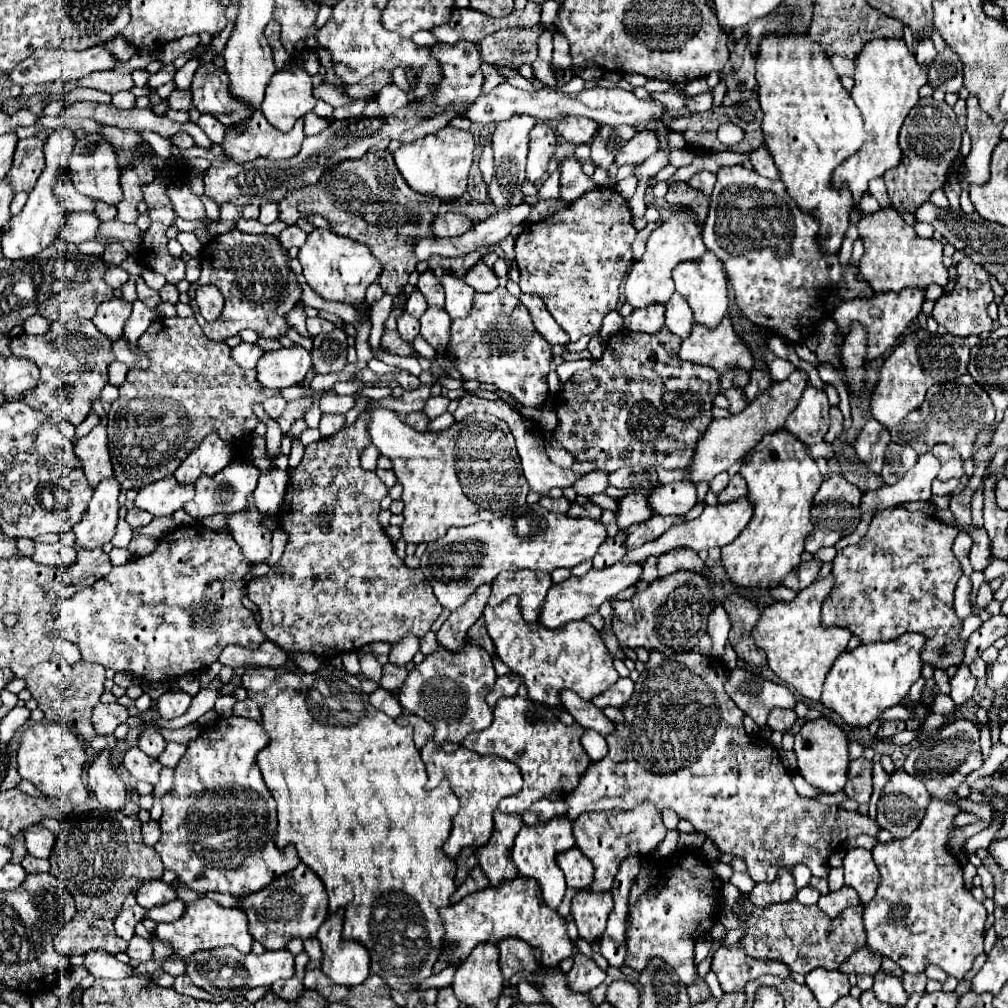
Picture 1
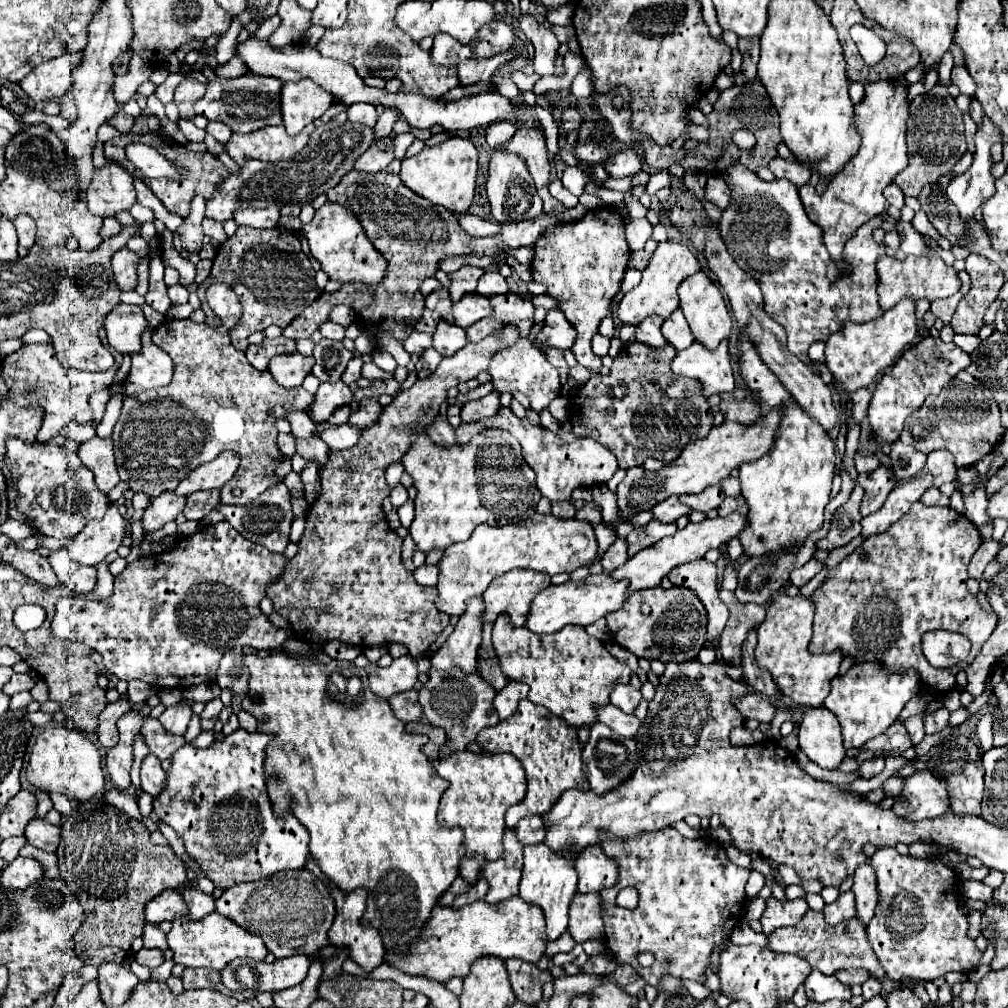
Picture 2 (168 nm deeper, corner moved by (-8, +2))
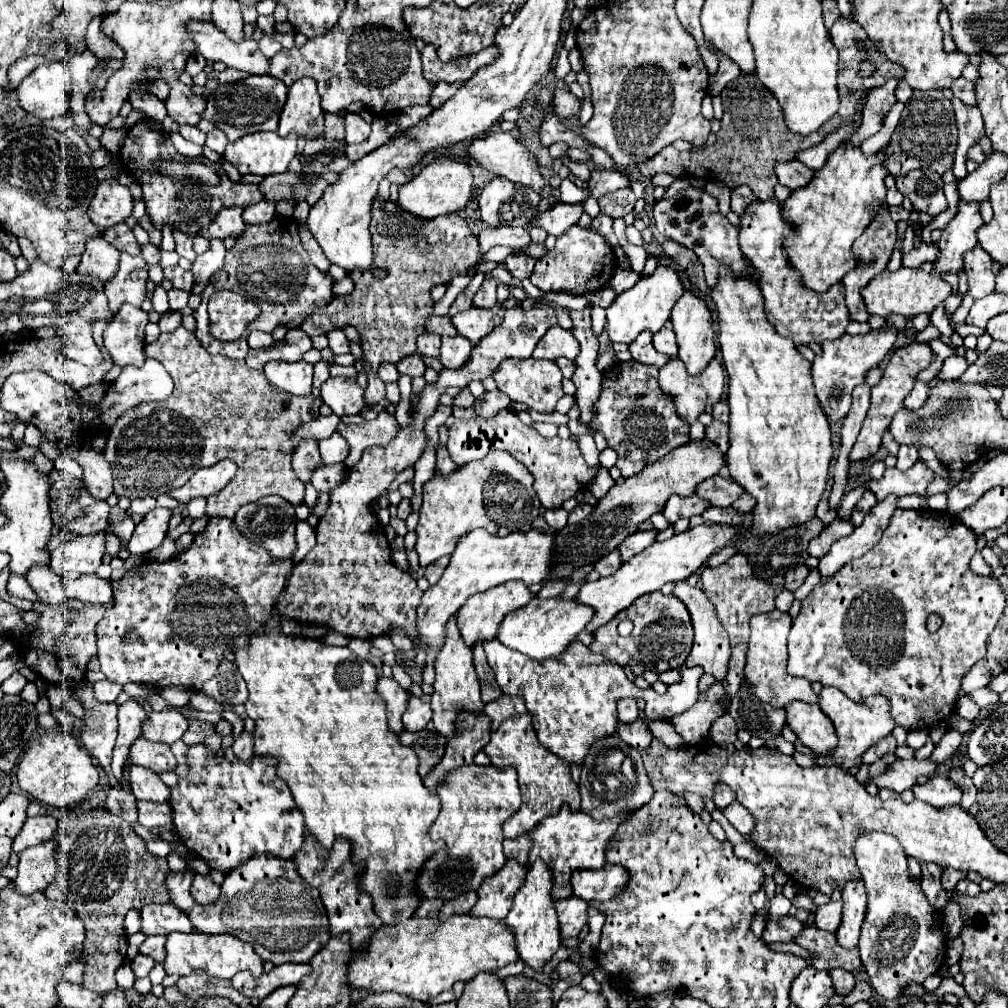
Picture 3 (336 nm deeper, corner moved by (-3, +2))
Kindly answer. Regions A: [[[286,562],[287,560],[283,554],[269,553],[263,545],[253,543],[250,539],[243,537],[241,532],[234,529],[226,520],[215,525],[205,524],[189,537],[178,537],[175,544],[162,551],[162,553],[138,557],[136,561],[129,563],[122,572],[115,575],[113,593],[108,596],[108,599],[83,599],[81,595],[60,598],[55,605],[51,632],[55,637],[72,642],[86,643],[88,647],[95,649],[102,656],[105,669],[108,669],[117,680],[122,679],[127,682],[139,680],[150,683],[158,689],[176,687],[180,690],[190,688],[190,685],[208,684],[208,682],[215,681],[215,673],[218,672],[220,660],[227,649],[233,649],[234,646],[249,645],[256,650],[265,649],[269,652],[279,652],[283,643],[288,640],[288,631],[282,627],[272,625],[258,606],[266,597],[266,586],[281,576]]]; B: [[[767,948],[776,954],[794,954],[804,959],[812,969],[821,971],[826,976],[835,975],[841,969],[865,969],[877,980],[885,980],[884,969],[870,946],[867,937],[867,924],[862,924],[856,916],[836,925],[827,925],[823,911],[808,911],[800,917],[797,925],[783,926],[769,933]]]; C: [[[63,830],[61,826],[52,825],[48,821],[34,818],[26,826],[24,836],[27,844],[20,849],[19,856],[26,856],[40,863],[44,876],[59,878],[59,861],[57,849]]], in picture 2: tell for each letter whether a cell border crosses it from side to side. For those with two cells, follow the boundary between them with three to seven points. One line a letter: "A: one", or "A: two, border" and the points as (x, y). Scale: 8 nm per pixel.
A: one
B: one
C: two, border (27, 844), (32, 844), (41, 850), (56, 852)

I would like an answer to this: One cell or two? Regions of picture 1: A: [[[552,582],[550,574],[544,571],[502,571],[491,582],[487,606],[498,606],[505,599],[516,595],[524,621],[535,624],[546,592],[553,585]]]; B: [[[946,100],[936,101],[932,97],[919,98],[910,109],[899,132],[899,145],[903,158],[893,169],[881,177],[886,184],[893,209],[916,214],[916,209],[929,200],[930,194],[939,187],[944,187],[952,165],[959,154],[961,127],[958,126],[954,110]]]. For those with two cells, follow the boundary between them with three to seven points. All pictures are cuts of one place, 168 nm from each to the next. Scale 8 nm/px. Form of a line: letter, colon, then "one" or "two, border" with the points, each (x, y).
A: one
B: one

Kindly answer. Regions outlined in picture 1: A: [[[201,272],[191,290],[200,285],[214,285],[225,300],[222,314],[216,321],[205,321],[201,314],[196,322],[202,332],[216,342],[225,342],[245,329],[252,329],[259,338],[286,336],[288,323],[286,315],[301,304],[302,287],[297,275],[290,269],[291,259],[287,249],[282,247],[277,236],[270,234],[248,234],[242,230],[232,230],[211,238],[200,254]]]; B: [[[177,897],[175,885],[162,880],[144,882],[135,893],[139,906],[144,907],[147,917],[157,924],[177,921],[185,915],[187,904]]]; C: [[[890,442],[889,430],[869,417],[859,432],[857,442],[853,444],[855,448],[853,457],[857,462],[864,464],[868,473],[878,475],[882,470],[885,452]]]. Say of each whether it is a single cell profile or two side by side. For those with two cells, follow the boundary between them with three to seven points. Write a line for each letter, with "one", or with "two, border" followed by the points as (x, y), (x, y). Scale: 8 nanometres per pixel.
A: one
B: two, border (177, 898), (161, 905), (150, 907), (147, 910)
C: one

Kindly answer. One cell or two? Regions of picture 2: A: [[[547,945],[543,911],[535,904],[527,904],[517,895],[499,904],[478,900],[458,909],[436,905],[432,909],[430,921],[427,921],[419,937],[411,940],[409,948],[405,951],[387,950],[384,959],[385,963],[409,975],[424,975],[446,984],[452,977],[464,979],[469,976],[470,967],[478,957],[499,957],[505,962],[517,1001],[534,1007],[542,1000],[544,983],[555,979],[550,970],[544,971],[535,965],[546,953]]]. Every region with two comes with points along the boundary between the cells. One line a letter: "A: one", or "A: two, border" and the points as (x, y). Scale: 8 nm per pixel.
A: two, border (504, 961), (510, 957), (518, 957), (534, 964)

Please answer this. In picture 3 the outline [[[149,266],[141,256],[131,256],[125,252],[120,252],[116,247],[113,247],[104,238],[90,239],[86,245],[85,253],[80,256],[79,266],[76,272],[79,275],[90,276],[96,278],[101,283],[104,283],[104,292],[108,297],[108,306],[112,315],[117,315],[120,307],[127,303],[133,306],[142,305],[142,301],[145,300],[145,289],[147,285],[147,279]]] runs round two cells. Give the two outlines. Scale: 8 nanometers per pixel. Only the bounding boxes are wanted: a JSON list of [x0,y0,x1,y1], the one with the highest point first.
[[76,238,121,284],[104,252,150,316]]

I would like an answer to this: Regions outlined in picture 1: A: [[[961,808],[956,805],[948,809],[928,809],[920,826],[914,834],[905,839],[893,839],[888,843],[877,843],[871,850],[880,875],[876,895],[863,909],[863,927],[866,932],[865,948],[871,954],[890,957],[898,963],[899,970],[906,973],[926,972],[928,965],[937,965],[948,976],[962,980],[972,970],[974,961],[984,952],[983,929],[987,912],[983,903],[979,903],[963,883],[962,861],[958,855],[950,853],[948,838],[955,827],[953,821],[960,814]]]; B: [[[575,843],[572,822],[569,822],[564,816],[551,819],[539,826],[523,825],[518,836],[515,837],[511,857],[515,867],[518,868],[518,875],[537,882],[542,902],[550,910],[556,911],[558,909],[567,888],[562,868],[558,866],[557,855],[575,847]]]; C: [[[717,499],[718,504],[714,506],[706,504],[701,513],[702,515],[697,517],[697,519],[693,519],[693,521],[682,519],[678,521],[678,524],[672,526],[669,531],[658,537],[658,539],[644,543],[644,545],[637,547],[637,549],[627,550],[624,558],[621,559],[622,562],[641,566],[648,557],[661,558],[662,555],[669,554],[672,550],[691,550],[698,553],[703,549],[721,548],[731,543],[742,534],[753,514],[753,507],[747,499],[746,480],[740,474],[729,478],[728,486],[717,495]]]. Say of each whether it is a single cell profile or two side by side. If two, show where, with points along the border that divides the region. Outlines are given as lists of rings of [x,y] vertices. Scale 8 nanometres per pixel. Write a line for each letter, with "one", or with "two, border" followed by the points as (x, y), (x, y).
A: one
B: one
C: two, border (746, 496), (741, 496), (731, 502), (718, 504)

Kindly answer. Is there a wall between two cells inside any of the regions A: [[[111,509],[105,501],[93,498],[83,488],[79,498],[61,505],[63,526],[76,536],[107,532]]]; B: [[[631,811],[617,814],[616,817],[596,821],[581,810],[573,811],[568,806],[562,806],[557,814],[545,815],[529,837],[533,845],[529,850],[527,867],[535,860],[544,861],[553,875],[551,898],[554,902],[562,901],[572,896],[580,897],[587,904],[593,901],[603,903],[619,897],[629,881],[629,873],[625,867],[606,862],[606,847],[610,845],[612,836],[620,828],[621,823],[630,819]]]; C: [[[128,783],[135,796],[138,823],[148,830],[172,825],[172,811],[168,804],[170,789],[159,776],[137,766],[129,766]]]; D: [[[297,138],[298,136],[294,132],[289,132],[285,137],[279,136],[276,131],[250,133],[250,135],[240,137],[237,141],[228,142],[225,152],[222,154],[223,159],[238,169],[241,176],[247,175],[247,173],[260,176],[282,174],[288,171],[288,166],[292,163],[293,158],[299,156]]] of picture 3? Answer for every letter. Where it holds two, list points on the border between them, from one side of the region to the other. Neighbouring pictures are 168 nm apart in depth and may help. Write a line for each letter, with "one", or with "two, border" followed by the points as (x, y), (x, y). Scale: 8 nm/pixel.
A: one
B: two, border (606, 862), (596, 869), (579, 868), (576, 870), (569, 877), (569, 884), (573, 895)
C: two, border (136, 801), (152, 802), (167, 803)
D: one

